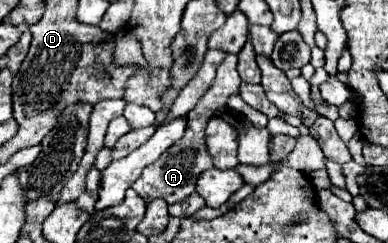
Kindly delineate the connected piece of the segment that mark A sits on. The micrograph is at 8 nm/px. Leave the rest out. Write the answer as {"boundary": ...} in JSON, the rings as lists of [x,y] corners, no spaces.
{"boundary":[[[228,54],[226,60],[218,66],[216,70],[216,78],[212,82],[212,86],[206,90],[206,94],[198,100],[198,104],[188,112],[188,122],[186,122],[186,132],[184,136],[172,144],[154,164],[150,164],[142,176],[132,184],[132,188],[136,190],[136,194],[144,200],[144,202],[152,202],[156,198],[162,198],[166,200],[168,204],[174,204],[174,202],[180,202],[184,198],[188,198],[192,192],[194,192],[194,186],[196,186],[196,178],[212,168],[212,158],[208,156],[208,150],[204,146],[204,130],[206,130],[206,124],[208,120],[214,116],[214,112],[220,108],[220,106],[226,106],[226,100],[228,96],[232,94],[238,94],[238,88],[240,88],[240,76],[238,76],[238,70],[236,70],[236,62],[238,62],[238,56],[236,54]]]}

